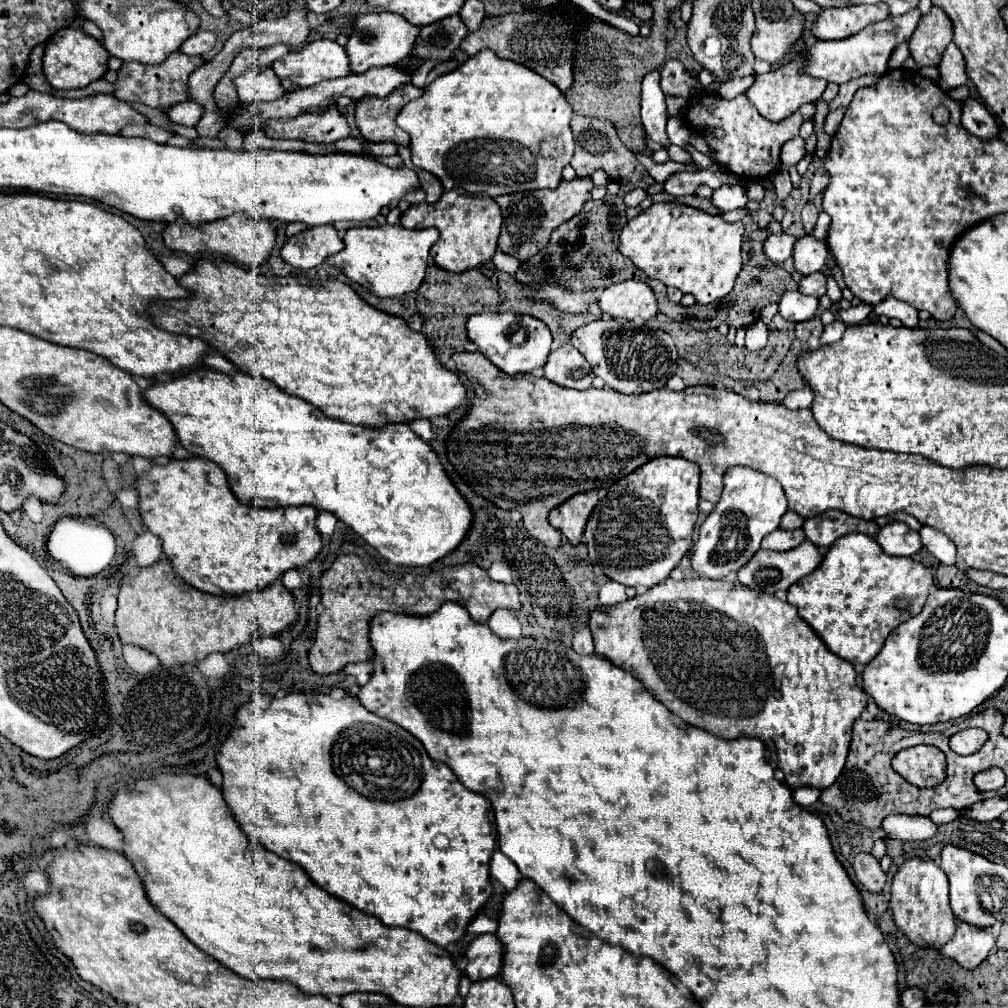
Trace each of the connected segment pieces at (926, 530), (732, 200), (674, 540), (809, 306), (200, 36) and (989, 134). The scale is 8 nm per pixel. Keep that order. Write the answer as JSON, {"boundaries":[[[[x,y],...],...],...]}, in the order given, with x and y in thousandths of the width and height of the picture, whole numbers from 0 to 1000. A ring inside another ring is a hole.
{"boundaries":[[[[915,522],[913,524],[913,532],[915,532],[915,540],[917,544],[927,550],[933,558],[937,560],[946,560],[948,557],[948,542],[946,538],[933,526],[923,524],[923,522]]],[[[730,183],[730,185],[714,185],[706,192],[706,202],[710,206],[714,206],[716,210],[738,206],[740,200],[742,200],[740,187],[734,185],[734,183]]],[[[659,452],[613,476],[603,494],[591,500],[581,520],[579,536],[585,558],[605,575],[619,581],[645,583],[659,577],[687,542],[687,528],[692,516],[692,474],[690,458]]],[[[780,290],[774,298],[774,313],[784,319],[798,319],[808,315],[812,306],[812,296],[800,294],[796,290]]],[[[198,30],[198,32],[194,32],[192,36],[188,36],[188,38],[179,46],[179,52],[187,54],[187,56],[192,56],[192,54],[200,56],[200,54],[204,54],[204,52],[212,46],[212,42],[214,42],[214,34],[212,34],[212,32],[202,32],[202,30]]],[[[960,97],[954,101],[952,117],[954,117],[954,125],[970,137],[988,137],[990,135],[988,119],[980,111],[980,107],[966,97]]]]}

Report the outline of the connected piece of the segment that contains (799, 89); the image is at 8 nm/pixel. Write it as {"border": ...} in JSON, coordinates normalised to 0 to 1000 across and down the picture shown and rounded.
{"border":[[[794,56],[788,62],[776,65],[774,69],[770,69],[770,71],[762,71],[762,73],[750,75],[748,83],[738,93],[750,105],[754,115],[758,115],[764,121],[774,121],[774,119],[786,115],[796,103],[802,103],[802,101],[810,103],[815,97],[815,91],[819,89],[821,81],[817,81],[813,77],[794,75],[792,69],[794,69]]]}

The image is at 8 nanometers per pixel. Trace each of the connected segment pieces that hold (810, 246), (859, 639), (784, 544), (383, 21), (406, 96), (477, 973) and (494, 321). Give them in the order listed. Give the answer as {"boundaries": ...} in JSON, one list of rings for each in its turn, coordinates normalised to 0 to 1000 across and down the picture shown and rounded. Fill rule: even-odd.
{"boundaries":[[[[808,234],[792,236],[788,242],[788,252],[786,252],[788,264],[798,274],[802,274],[806,270],[813,270],[819,262],[819,254],[821,254],[819,242],[810,238]]],[[[845,530],[829,536],[819,548],[815,560],[806,569],[798,571],[782,583],[782,597],[792,603],[794,613],[798,613],[810,625],[810,629],[829,651],[841,655],[843,659],[861,659],[875,645],[881,629],[891,619],[913,609],[925,581],[927,571],[915,558],[905,554],[879,552],[867,534]]],[[[772,524],[770,528],[764,528],[762,532],[758,532],[756,544],[780,548],[780,546],[790,544],[796,538],[798,538],[798,528],[796,526],[774,526]]],[[[367,12],[353,16],[351,30],[343,44],[349,71],[359,73],[371,65],[385,65],[399,62],[403,56],[409,54],[415,34],[417,34],[415,26],[407,24],[401,16],[395,16],[391,12]]],[[[401,83],[383,97],[357,97],[353,103],[353,125],[363,141],[391,141],[405,145],[407,135],[395,127],[395,111],[411,97],[419,95],[419,87]]],[[[478,927],[466,935],[462,942],[462,952],[462,968],[468,974],[490,970],[496,964],[498,937],[490,931],[490,927]]],[[[510,310],[468,312],[462,317],[462,327],[464,327],[466,339],[474,343],[474,349],[478,349],[492,365],[496,365],[504,373],[522,371],[522,369],[528,369],[530,365],[538,365],[546,351],[548,331],[544,323],[530,313],[510,312]]]]}

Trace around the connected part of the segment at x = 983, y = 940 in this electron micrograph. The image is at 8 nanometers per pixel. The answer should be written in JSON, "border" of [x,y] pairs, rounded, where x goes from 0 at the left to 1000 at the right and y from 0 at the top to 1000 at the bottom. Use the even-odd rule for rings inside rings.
{"border":[[[950,917],[944,933],[937,937],[931,944],[938,950],[948,952],[954,960],[968,960],[982,946],[986,935],[988,931],[984,929],[984,923],[972,925],[972,921]]]}

